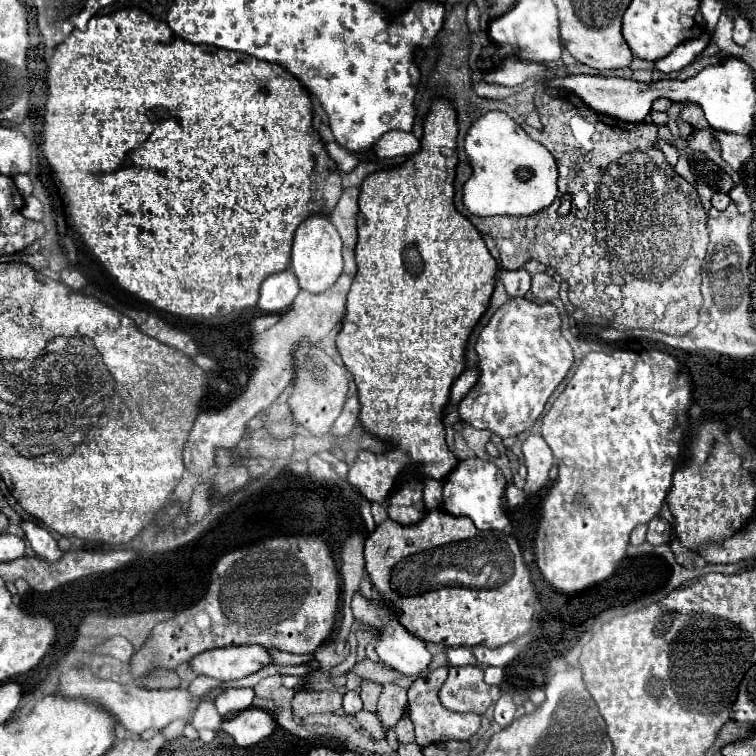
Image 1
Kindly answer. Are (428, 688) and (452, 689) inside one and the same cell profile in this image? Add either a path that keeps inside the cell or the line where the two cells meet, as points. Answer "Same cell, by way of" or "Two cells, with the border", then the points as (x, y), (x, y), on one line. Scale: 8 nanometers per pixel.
Two cells, with the border (449, 668), (448, 678), (441, 686), (439, 692), (442, 705), (456, 713), (477, 713), (482, 716)

